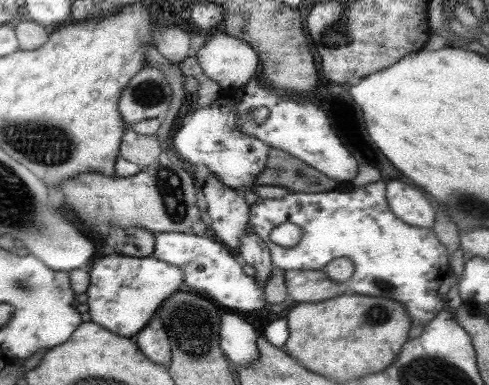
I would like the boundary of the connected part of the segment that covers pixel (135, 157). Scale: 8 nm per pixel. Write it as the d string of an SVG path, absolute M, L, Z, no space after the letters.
M126 126L119 146L119 156L130 163L144 168L158 158L162 152L154 135L141 135Z

